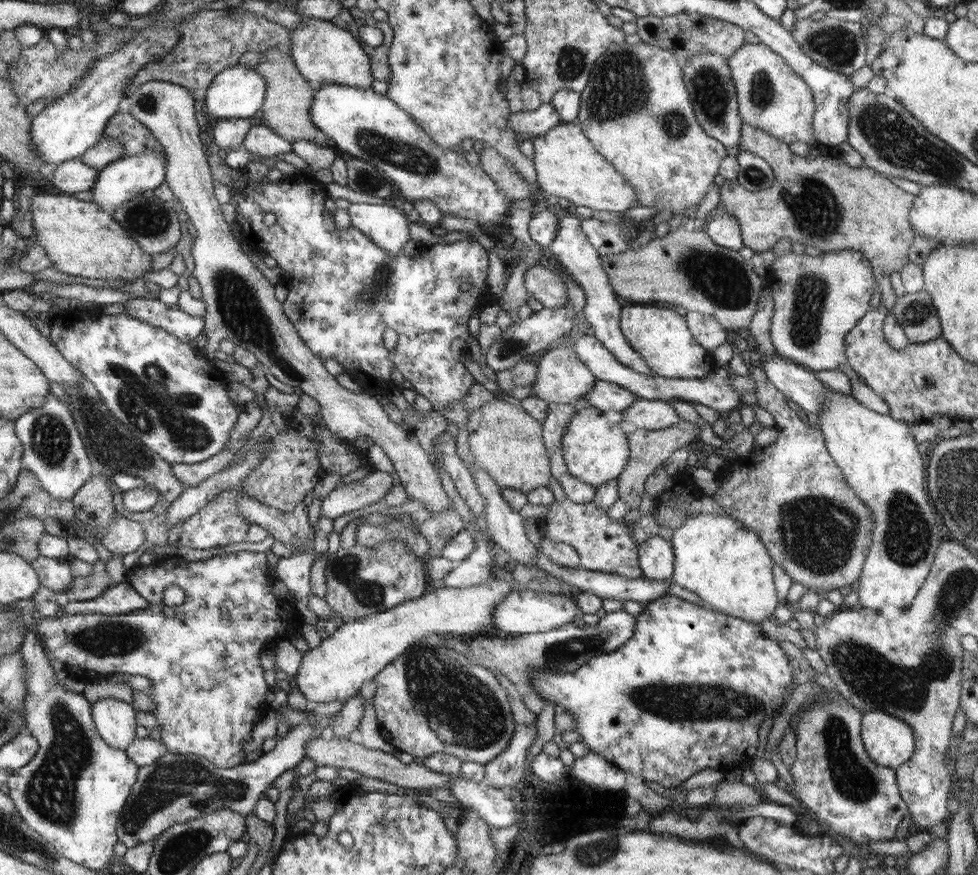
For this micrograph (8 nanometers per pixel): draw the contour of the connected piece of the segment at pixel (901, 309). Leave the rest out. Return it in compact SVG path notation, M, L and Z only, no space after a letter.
M924 289L906 293L899 297L890 314L902 325L910 344L920 344L940 337L940 322L936 316L937 307Z

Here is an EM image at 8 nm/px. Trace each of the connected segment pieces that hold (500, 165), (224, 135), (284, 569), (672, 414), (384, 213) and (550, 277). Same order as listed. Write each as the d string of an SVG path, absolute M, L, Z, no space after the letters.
M484 146L479 152L479 167L488 173L489 177L501 188L501 191L511 200L529 198L532 192L529 182L526 182L511 164L502 158L491 146Z
M219 119L212 130L212 140L222 154L236 150L240 144L245 143L250 127L255 122L255 119Z
M314 551L294 553L279 557L275 564L276 576L282 580L295 599L310 596L310 575L312 563L317 558Z
M638 399L628 410L622 412L621 425L629 429L646 428L660 430L676 422L683 422L670 402Z
M350 203L347 211L354 228L361 229L366 236L393 255L402 251L404 244L411 239L407 214L391 203Z
M536 264L524 273L524 286L544 307L557 309L569 303L563 279L559 270L550 270L546 264Z

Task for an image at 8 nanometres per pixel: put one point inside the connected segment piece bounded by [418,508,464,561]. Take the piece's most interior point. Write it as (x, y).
(438, 529)

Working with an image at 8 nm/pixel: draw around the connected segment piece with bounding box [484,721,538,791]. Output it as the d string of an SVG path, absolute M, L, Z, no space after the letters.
M518 724L509 740L508 747L496 758L484 765L490 782L488 784L509 791L527 772L526 757L530 746L538 738L538 725Z

